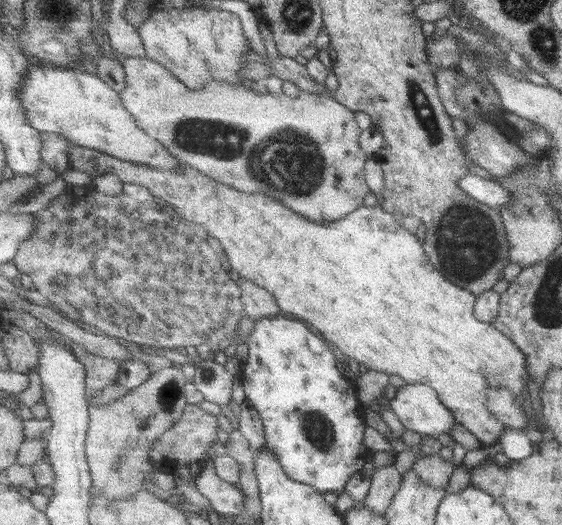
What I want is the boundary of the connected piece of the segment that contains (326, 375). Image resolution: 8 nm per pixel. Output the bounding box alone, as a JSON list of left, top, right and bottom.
[242,316,373,494]

